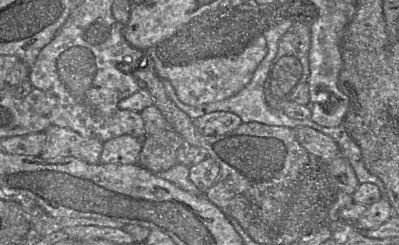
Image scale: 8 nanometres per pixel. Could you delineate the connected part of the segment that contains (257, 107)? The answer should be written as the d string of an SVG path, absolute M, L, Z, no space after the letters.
M267 48L267 53L264 59L258 65L257 69L255 70L250 82L237 94L229 98L226 98L224 100L220 100L220 101L216 101L216 102L212 102L208 104L203 104L200 106L189 106L187 104L184 104L183 102L179 100L172 84L167 79L161 79L161 81L168 97L173 101L173 103L180 110L186 113L192 120L197 119L208 113L224 111L224 112L235 113L241 118L243 123L258 122L258 123L262 123L266 125L289 127L296 130L300 127L304 127L304 124L302 124L302 119L291 118L287 116L282 110L274 110L270 108L265 100L264 83L267 79L271 64L276 54L277 54L277 51L271 52L271 51L268 51L268 48Z

